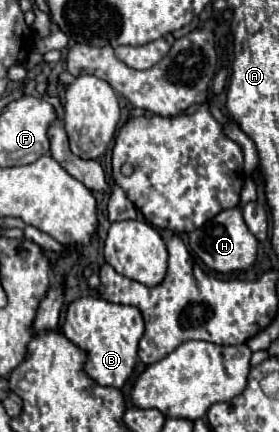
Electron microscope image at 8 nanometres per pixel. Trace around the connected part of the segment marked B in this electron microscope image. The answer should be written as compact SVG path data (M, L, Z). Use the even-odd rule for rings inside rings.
M85 296L77 298L67 308L67 318L63 324L63 334L87 352L85 372L99 384L99 386L113 386L123 388L123 384L133 374L137 364L137 346L145 332L145 322L135 306L113 304L101 298Z

